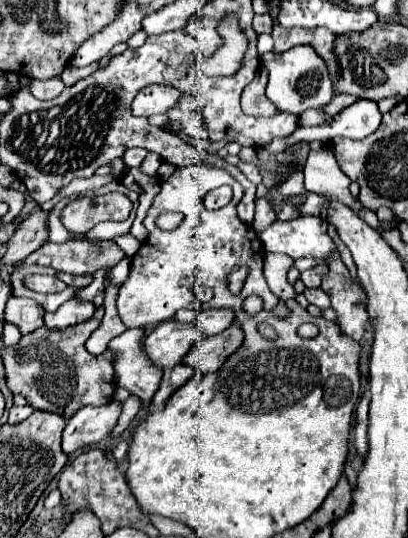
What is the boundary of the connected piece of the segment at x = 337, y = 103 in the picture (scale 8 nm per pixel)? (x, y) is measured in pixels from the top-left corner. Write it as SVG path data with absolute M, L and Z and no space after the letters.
M338 93L338 95L334 95L334 99L326 105L326 113L328 115L338 115L338 111L340 109L344 109L344 107L350 107L352 103L356 103L356 101L360 101L360 99L356 99L354 95L344 95L344 93Z

